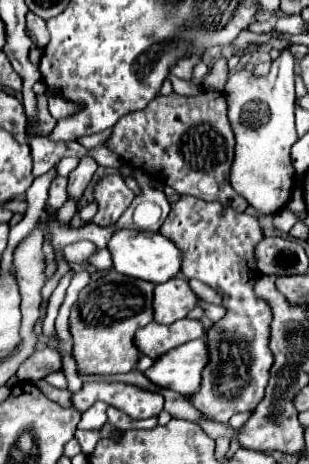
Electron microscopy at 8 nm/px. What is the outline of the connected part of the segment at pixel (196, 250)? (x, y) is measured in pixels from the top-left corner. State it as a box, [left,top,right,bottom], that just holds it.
[160,195,272,423]

